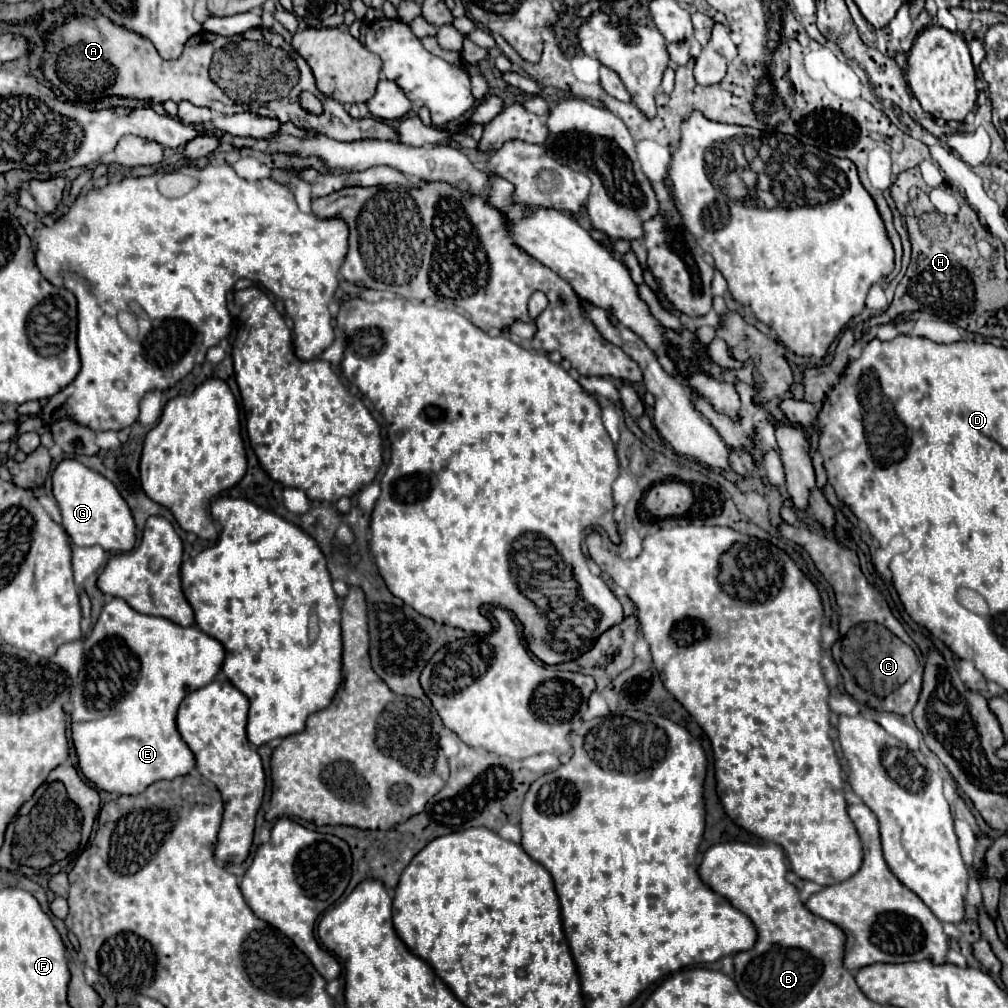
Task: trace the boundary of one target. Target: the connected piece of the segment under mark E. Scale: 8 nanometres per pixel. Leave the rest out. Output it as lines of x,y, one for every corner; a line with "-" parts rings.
110,599
92,633
84,639
84,669
70,697
74,703
72,741
86,779
108,793
138,795
156,781
188,775
196,761
176,729
176,711
188,693
214,681
224,655
222,643
196,625
182,627
166,617
138,613
124,599

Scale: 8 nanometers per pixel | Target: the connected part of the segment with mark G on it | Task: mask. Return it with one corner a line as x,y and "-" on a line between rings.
64,459
52,473
52,491
62,511
62,527
76,545
100,545
106,551
130,551
136,543
136,525
118,489
100,473
76,459

